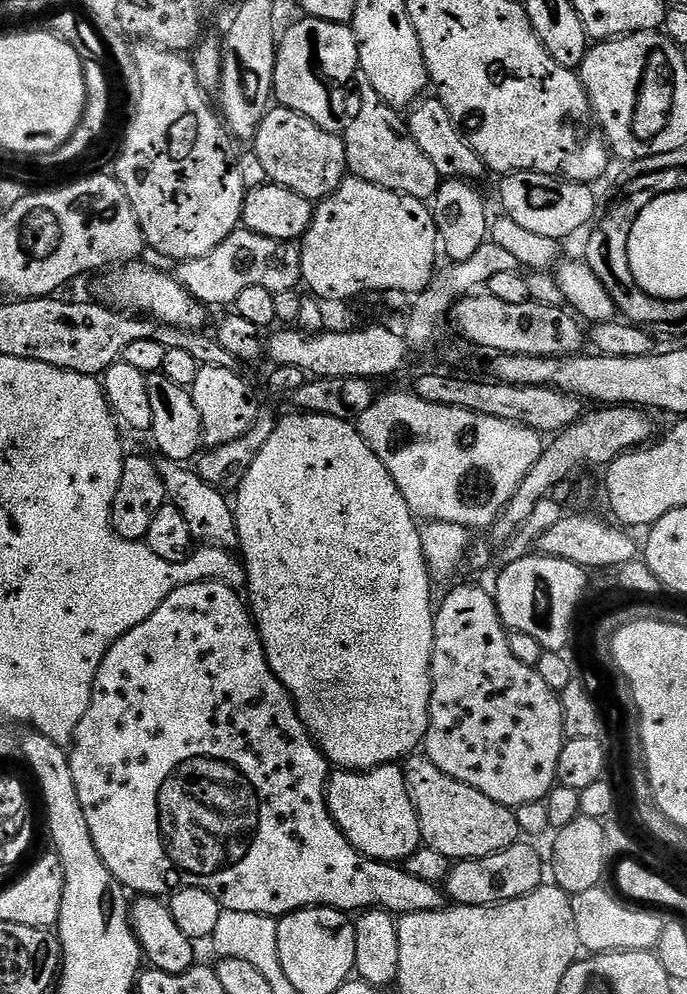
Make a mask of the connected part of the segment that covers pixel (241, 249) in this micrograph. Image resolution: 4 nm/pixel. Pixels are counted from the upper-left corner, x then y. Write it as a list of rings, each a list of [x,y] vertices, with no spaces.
[[[237,230],[231,232],[221,244],[214,246],[210,254],[183,261],[177,268],[180,268],[174,272],[177,282],[201,304],[232,306],[235,305],[238,294],[250,286],[266,286],[266,290],[274,293],[295,289],[301,283],[302,258],[299,243]]]

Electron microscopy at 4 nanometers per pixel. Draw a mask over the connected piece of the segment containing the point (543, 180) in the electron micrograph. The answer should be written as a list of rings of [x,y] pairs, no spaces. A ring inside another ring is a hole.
[[[510,172],[501,180],[504,180],[500,184],[503,215],[514,218],[518,226],[523,226],[533,234],[543,234],[545,238],[564,242],[567,241],[567,236],[574,235],[579,228],[587,229],[593,223],[596,196],[591,192],[593,189],[589,185],[537,172]]]

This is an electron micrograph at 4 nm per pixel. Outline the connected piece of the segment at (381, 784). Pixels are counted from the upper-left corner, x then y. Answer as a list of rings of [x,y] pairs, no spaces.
[[[399,763],[383,764],[369,772],[333,771],[327,789],[328,811],[334,822],[364,856],[372,860],[403,862],[422,846],[418,814]]]

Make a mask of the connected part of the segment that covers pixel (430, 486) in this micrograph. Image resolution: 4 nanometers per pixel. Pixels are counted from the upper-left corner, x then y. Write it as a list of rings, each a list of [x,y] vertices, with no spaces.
[[[408,392],[377,395],[358,421],[362,438],[402,490],[413,516],[424,522],[454,522],[469,530],[491,529],[522,478],[542,458],[545,437],[524,424],[431,404]]]

